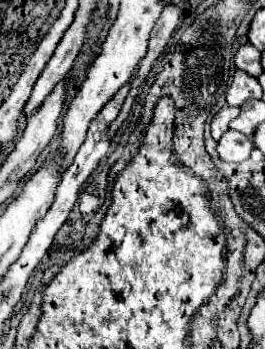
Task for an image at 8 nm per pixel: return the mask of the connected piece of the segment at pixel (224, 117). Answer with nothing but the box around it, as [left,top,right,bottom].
[211,107,239,141]

